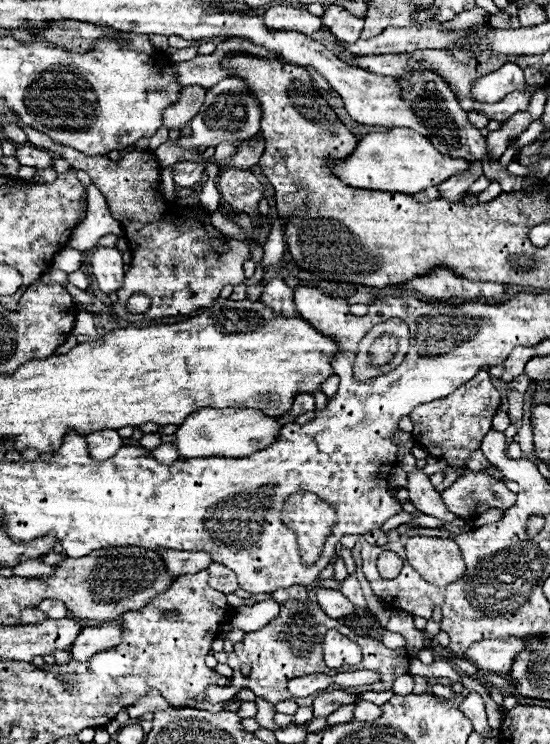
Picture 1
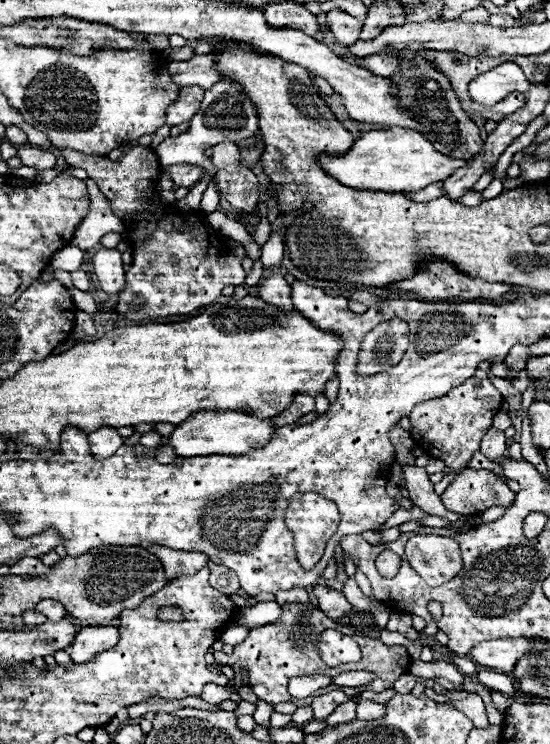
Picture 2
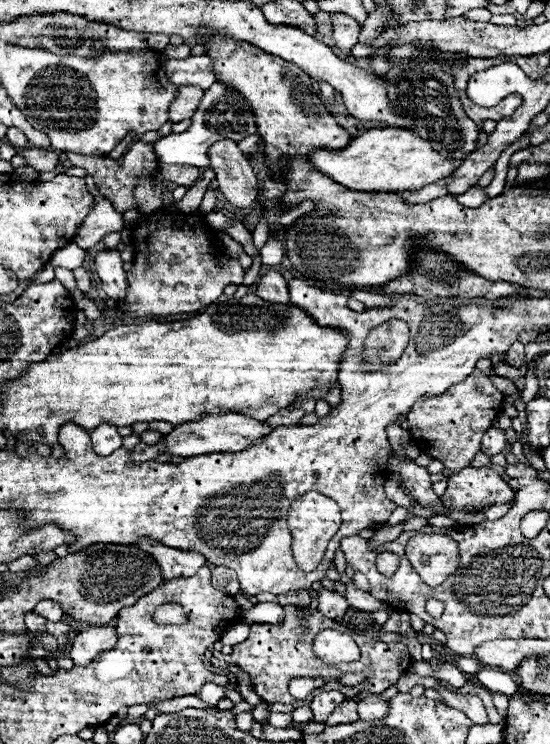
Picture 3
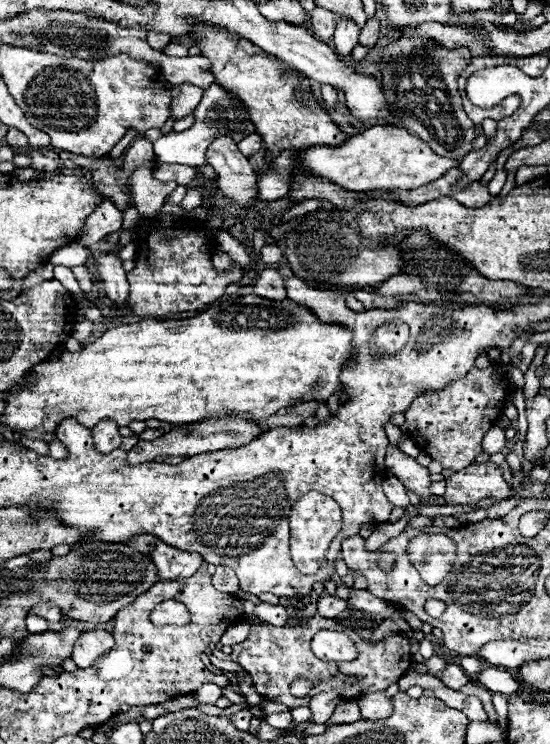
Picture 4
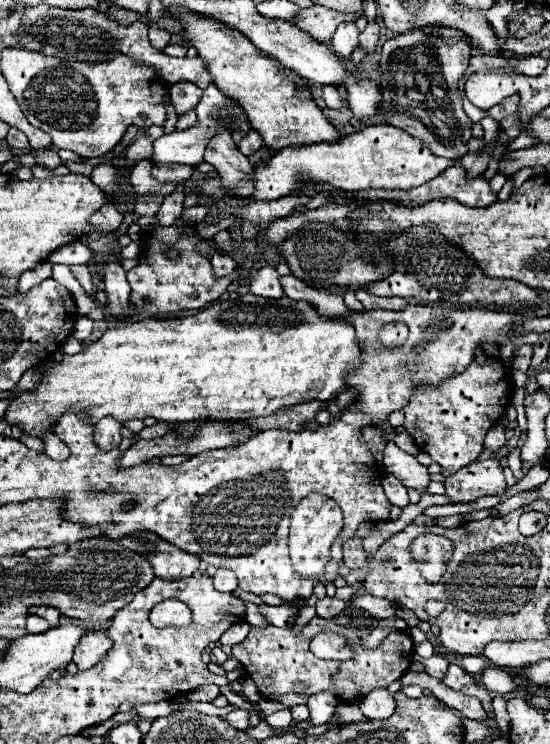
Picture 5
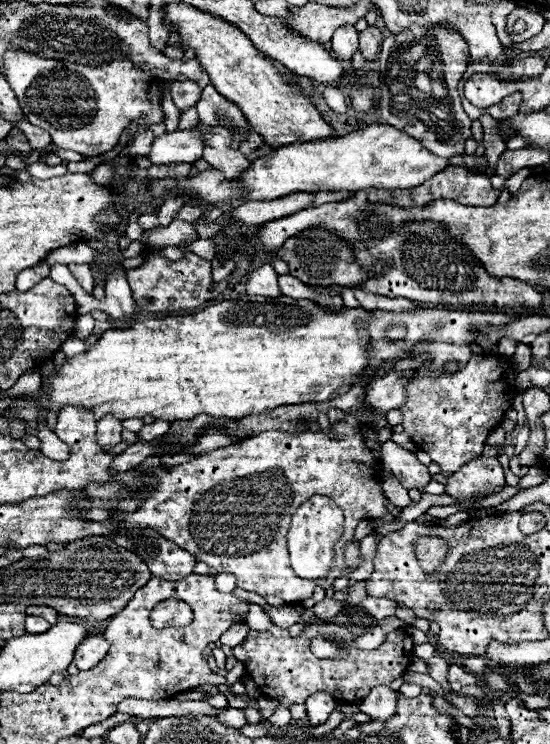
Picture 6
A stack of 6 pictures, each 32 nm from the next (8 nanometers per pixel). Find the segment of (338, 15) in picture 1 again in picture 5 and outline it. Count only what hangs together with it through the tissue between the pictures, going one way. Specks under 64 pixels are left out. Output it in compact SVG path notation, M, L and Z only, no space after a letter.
M342 22L332 36L332 50L340 54L340 58L350 58L352 50L358 46L358 34L360 30L354 22Z

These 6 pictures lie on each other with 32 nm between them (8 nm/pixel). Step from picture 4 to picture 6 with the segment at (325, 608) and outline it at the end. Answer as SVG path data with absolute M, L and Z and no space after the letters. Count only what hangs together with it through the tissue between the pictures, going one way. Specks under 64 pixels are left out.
M324 598L322 602L316 602L312 610L314 610L314 614L316 614L318 618L328 620L328 618L334 618L342 608L344 608L344 602L334 600L334 598Z

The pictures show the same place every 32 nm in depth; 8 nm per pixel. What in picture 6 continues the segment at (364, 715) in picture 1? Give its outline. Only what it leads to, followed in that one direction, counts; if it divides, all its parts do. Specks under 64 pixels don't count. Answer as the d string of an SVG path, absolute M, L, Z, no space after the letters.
M388 686L372 688L372 692L358 704L358 708L372 720L388 720L396 712L396 694L398 692L392 692Z

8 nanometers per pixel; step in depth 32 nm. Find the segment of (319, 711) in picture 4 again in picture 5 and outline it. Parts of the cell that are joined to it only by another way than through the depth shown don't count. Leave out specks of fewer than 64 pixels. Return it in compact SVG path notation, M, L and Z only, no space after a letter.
M320 692L320 694L310 696L310 700L308 700L310 722L312 724L326 724L332 718L336 706L338 706L338 698L332 692Z

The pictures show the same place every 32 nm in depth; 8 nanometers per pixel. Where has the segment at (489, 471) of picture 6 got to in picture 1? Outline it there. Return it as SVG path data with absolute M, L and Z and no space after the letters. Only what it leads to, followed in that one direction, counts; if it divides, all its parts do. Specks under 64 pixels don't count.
M470 470L448 486L442 498L446 508L460 518L478 518L490 508L506 510L516 504L516 494L502 480Z

